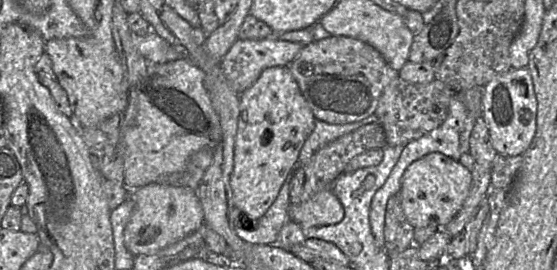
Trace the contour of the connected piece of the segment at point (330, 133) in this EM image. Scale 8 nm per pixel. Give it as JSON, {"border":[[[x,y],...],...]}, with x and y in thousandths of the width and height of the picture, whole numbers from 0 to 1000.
{"border":[[[675,419],[646,448],[612,463],[589,459],[585,452],[567,444],[564,481],[549,515],[539,559],[531,622],[549,607],[575,548],[592,526],[630,493],[654,463],[679,448],[680,441]]]}

